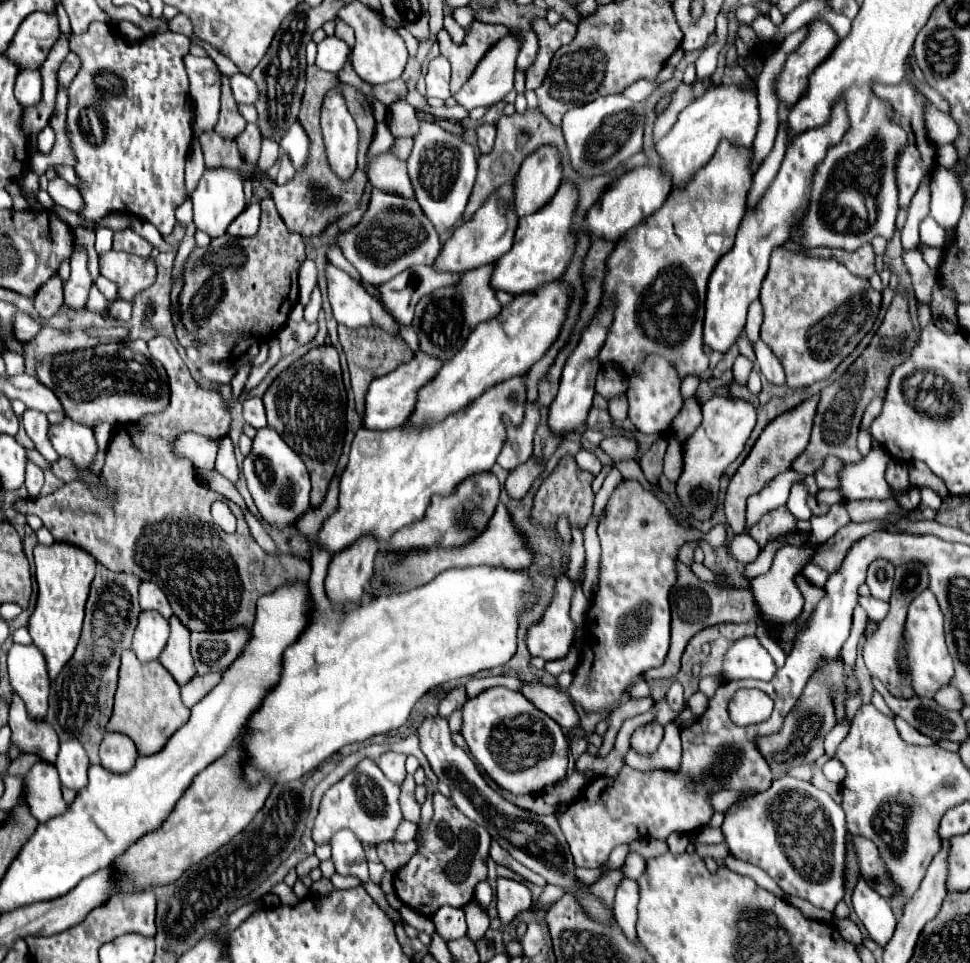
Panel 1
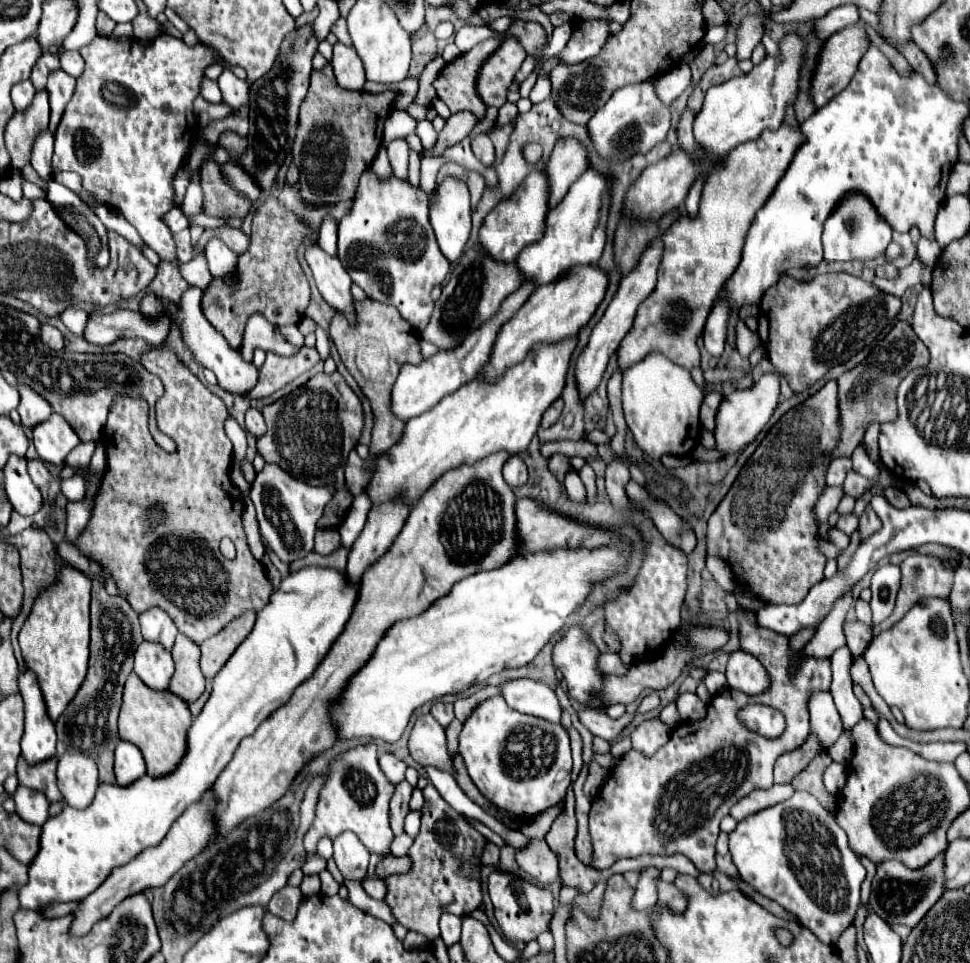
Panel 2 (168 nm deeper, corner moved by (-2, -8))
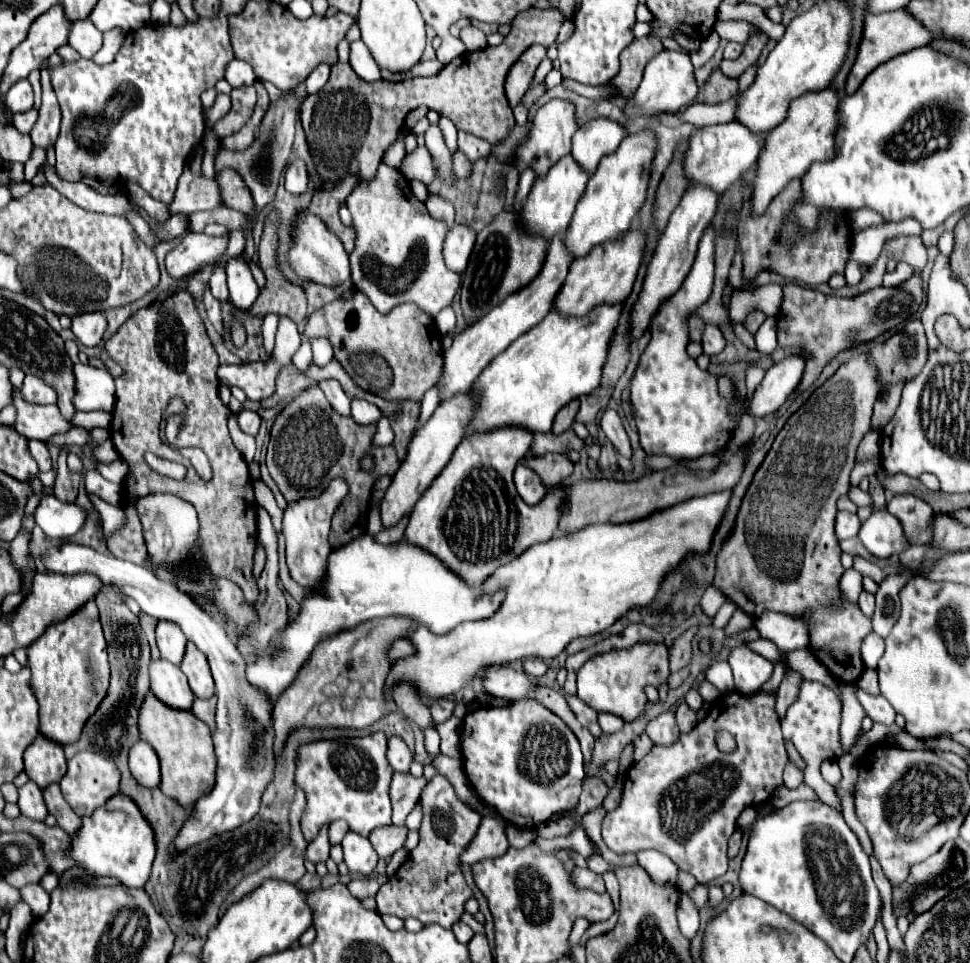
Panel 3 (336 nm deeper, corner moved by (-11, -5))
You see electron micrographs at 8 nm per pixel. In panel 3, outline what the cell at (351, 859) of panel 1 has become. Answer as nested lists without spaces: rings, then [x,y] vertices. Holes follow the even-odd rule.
[[[347,832],[341,842],[345,864],[351,872],[369,876],[377,866],[377,852],[373,850],[371,842],[365,836],[359,836],[357,832]]]

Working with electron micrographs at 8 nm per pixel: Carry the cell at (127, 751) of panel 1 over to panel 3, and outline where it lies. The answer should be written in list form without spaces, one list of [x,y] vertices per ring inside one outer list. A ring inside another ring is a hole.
[[[137,742],[129,752],[129,768],[135,780],[143,786],[159,786],[161,774],[159,774],[159,758],[155,750],[147,742]]]

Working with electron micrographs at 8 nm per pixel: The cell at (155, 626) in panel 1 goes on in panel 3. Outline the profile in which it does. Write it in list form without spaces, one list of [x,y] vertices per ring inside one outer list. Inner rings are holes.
[[[157,660],[151,664],[151,692],[175,710],[191,710],[195,700],[185,674],[167,660]]]

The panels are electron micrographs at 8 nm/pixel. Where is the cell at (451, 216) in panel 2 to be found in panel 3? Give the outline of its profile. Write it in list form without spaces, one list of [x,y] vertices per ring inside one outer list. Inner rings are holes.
[[[455,226],[443,244],[443,254],[447,268],[455,272],[463,272],[467,268],[473,244],[475,244],[475,232],[469,226]]]

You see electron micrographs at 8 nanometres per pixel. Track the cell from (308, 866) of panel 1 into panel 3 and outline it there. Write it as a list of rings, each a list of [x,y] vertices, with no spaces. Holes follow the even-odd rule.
[[[325,824],[323,826],[323,830],[321,830],[321,834],[319,834],[319,838],[315,838],[313,842],[309,842],[309,846],[307,846],[307,860],[311,860],[313,864],[317,864],[317,862],[325,862],[327,858],[329,858],[329,824]]]

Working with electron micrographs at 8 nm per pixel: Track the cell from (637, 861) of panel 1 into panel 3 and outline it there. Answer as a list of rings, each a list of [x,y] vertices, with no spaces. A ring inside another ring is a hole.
[[[681,894],[677,918],[679,918],[679,928],[681,928],[683,936],[687,936],[689,940],[695,938],[695,934],[699,932],[699,912],[687,894]]]

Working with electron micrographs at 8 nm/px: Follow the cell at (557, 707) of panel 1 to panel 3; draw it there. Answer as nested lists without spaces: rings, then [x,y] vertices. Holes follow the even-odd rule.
[[[507,666],[485,668],[481,676],[483,676],[483,690],[487,694],[507,700],[523,700],[533,686],[525,672],[517,672]]]

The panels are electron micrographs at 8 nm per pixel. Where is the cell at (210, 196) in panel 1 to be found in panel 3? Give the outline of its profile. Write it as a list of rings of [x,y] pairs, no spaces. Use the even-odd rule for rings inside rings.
[[[241,256],[229,258],[227,262],[227,284],[229,284],[229,302],[237,310],[247,312],[259,296],[259,286],[253,280],[247,262],[241,260]]]

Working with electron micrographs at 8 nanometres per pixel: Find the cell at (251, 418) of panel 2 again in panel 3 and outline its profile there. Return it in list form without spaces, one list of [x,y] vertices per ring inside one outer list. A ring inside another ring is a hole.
[[[239,410],[237,412],[237,424],[239,428],[249,434],[249,436],[255,436],[259,432],[259,424],[261,424],[261,418],[257,412],[249,412],[249,410]]]

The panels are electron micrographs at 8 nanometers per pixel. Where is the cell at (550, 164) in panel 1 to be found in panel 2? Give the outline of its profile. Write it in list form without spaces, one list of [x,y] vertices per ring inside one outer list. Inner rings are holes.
[[[572,137],[558,139],[544,173],[550,183],[550,209],[566,195],[570,185],[588,169],[586,149]]]

